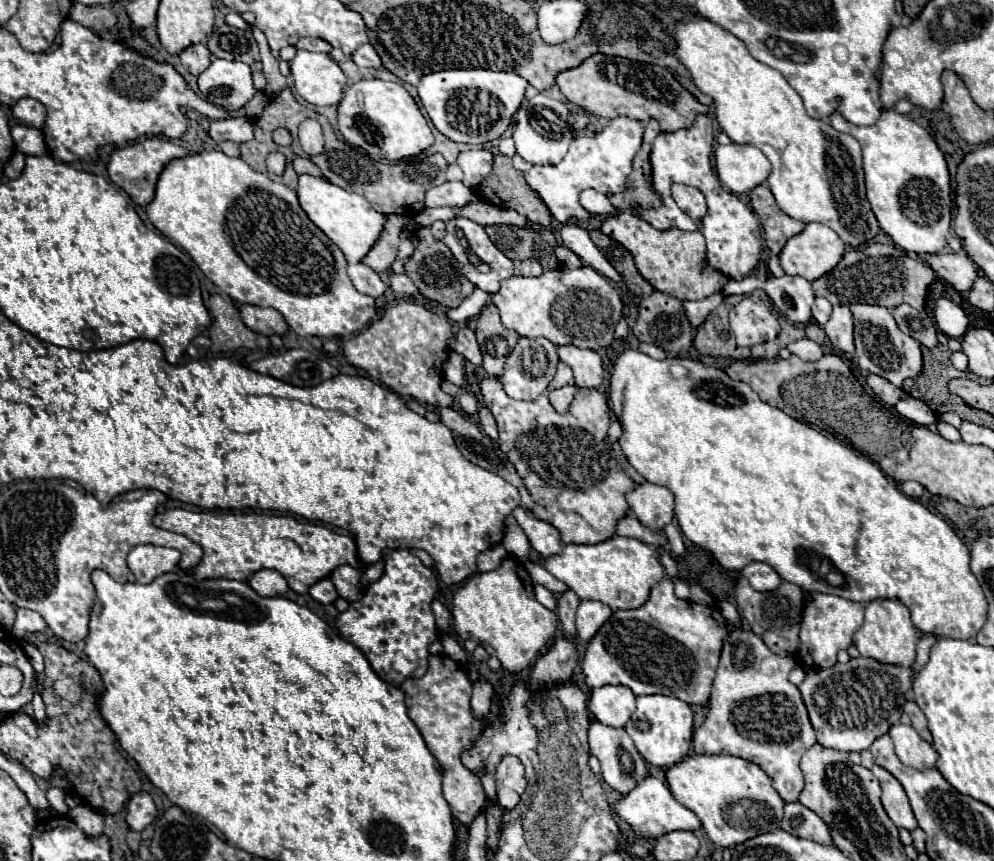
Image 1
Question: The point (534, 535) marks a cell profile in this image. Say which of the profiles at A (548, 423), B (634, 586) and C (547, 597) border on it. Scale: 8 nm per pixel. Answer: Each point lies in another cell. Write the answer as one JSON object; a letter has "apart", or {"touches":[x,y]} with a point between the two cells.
{"A":{"touches":[551,525]},"B":{"touches":[554,555]},"C":"apart"}

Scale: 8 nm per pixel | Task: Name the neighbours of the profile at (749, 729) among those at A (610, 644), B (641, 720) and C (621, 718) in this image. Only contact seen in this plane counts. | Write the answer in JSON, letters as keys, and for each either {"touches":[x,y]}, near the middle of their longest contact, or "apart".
{"A":{"touches":[718,662]},"B":{"touches":[691,742]},"C":"apart"}

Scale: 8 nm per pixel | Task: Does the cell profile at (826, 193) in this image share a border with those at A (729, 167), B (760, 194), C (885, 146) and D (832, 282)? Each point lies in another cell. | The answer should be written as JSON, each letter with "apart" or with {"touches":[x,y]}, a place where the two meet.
{"A":{"touches":[761,151]},"B":{"touches":[780,207]},"C":{"touches":[861,167]},"D":{"touches":[860,245]}}

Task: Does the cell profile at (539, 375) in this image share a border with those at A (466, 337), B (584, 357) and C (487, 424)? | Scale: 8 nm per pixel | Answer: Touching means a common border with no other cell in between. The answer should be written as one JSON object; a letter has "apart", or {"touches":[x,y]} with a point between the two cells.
{"A":"apart","B":{"touches":[557,353]},"C":"apart"}

